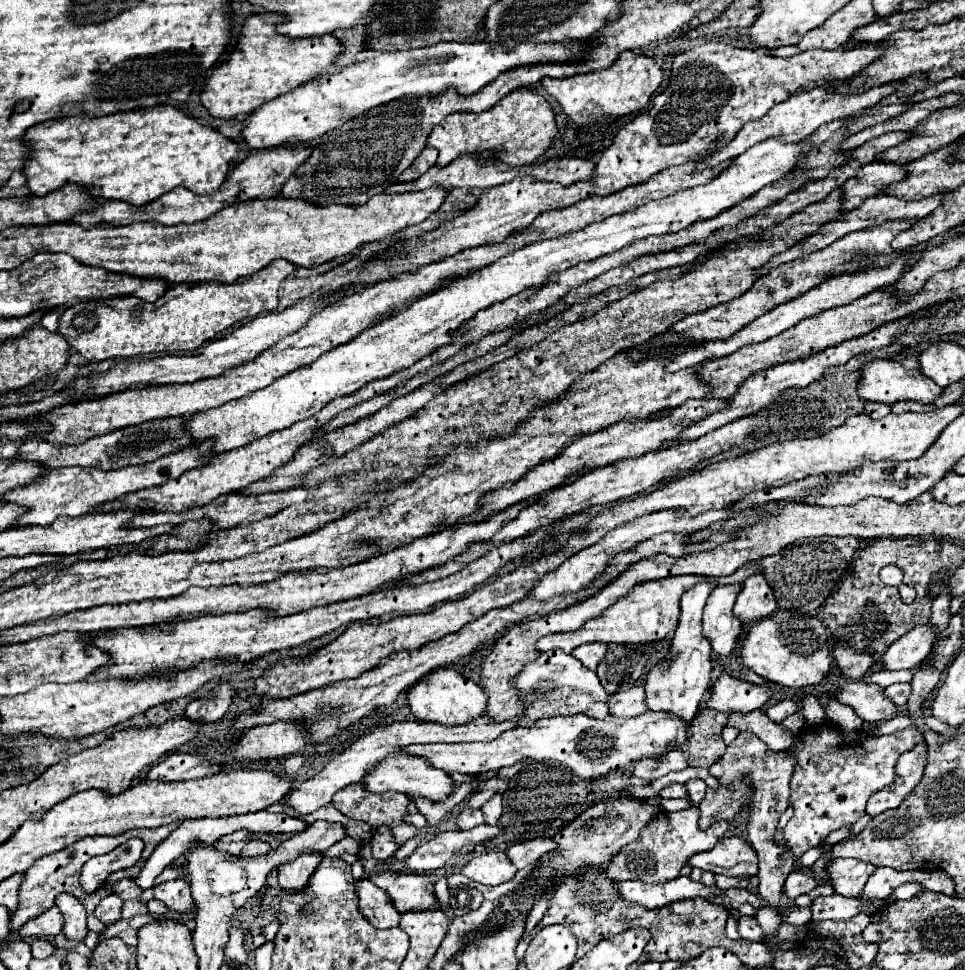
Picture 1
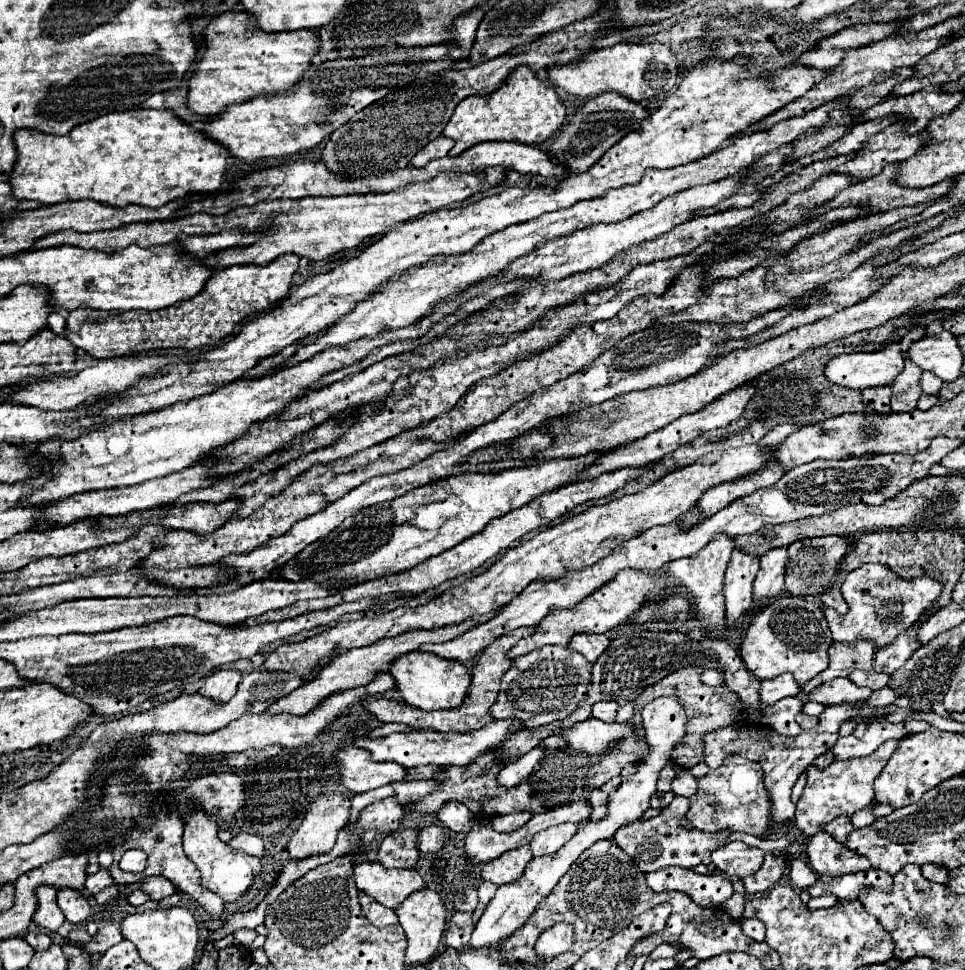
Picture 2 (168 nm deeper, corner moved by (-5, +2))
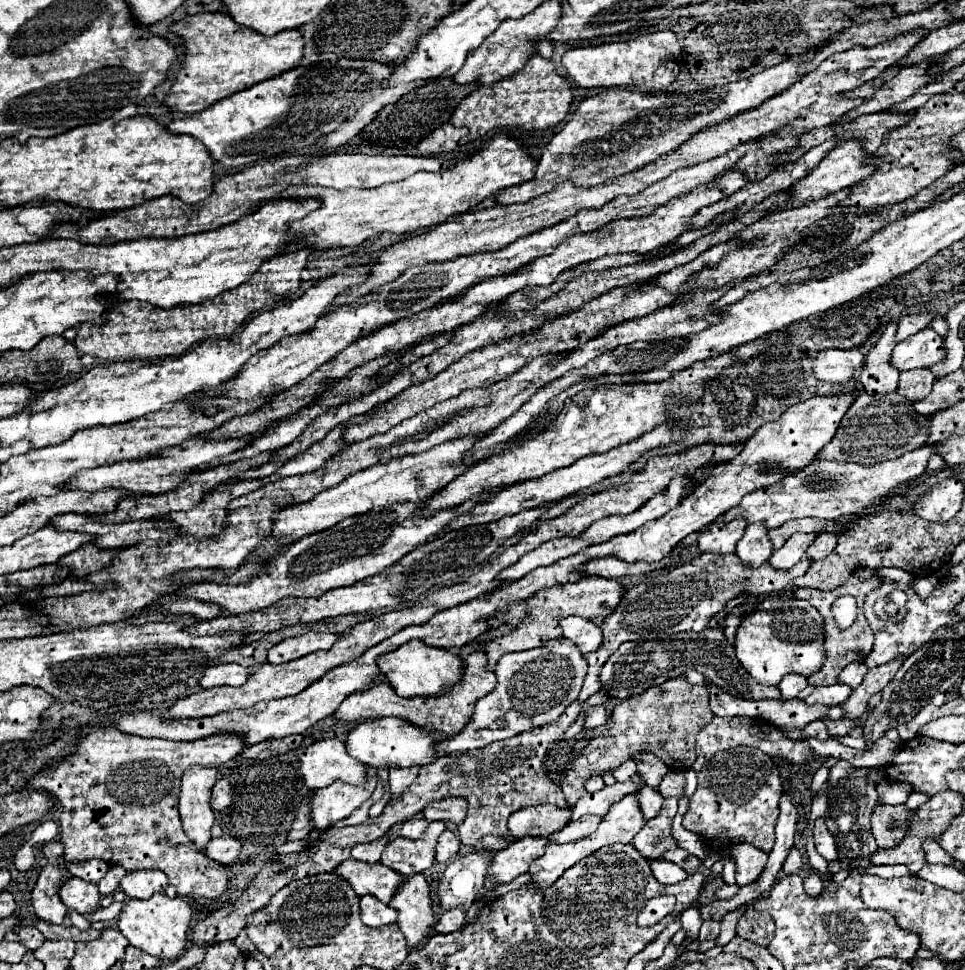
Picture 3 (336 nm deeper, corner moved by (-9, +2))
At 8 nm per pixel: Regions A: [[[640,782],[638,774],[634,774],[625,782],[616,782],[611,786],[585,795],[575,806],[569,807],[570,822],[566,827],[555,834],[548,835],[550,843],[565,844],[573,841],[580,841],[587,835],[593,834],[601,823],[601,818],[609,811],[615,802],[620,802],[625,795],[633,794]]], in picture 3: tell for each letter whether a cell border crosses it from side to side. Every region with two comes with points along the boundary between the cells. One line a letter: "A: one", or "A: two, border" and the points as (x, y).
A: two, border (601, 817), (597, 814), (588, 813), (570, 822)

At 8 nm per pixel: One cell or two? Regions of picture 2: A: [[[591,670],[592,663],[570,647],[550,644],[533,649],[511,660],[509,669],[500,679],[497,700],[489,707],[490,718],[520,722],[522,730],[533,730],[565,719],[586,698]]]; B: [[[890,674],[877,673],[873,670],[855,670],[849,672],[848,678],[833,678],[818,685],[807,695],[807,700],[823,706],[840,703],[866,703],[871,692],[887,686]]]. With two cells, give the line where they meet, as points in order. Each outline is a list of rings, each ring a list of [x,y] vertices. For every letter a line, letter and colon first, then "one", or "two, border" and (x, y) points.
A: one
B: two, border (848, 678), (850, 681), (872, 690)

